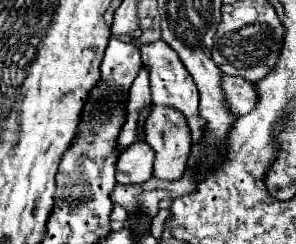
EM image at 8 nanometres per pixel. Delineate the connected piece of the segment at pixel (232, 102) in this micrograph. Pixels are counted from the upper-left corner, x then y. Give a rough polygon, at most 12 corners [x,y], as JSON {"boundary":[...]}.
{"boundary":[[221,77],[227,109],[247,115],[255,107],[255,87],[241,77]]}

